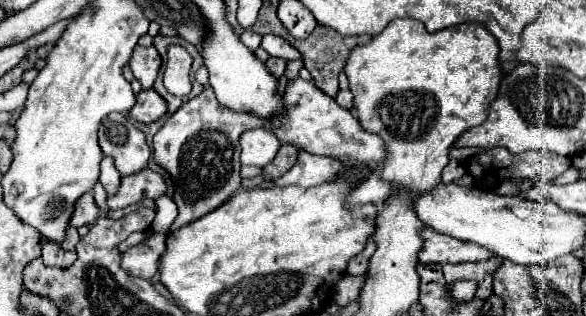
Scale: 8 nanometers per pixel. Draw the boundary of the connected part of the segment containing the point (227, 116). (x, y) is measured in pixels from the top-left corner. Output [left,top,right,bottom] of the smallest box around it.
[154,87,262,235]

